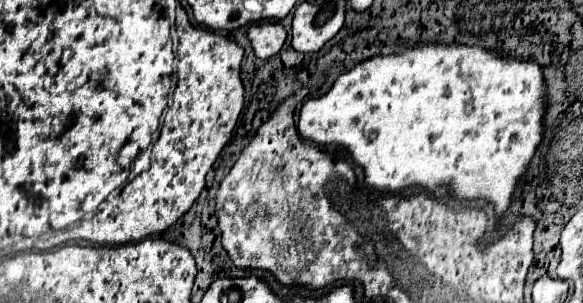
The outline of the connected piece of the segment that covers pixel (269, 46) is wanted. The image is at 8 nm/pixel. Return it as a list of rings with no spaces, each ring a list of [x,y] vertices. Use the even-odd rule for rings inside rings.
[[[255,23],[249,27],[249,41],[259,59],[277,55],[287,39],[287,31],[281,23]]]

